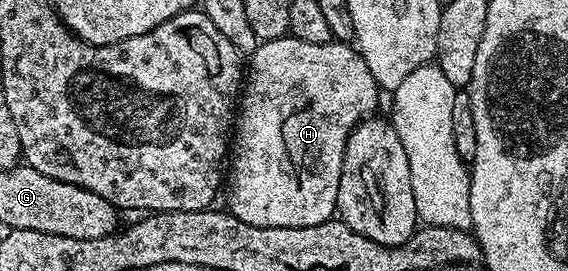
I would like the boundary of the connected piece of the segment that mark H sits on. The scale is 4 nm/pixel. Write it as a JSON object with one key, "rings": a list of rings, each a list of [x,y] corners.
{"rings":[[[289,34],[277,40],[265,40],[257,43],[256,51],[251,53],[250,60],[252,60],[252,65],[249,68],[247,65],[246,68],[246,83],[242,88],[238,115],[234,120],[234,151],[230,156],[230,168],[232,164],[232,206],[230,206],[230,212],[242,222],[256,227],[308,227],[325,223],[327,220],[333,219],[336,212],[338,182],[342,174],[344,148],[348,144],[348,138],[361,121],[375,113],[372,111],[375,110],[376,103],[380,100],[381,89],[378,87],[376,79],[370,74],[370,70],[361,58],[359,51],[348,42],[315,44],[314,42],[302,42]]]}

